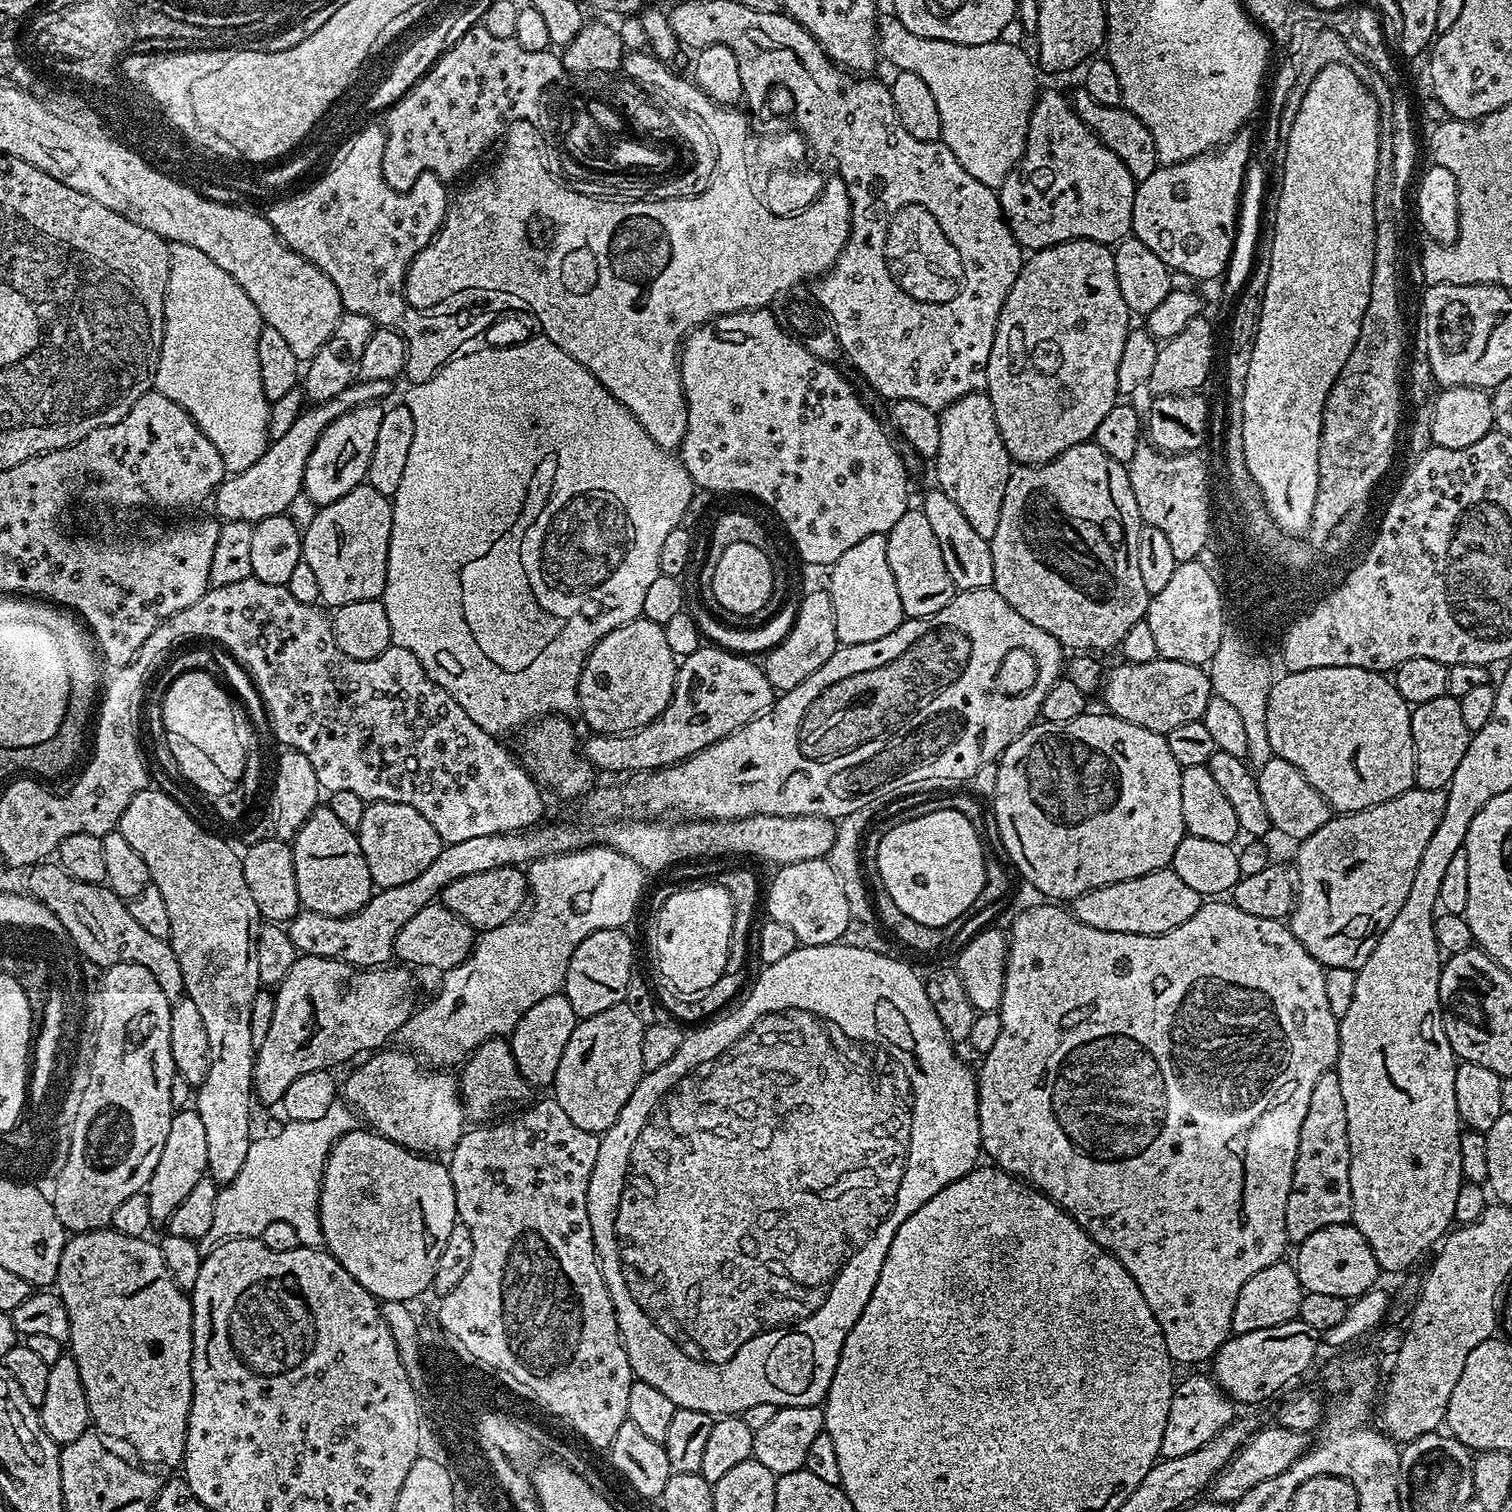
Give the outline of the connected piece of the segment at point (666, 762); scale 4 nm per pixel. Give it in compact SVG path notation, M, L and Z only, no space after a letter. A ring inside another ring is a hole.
M701 646L697 652L683 657L679 661L676 670L676 685L672 691L672 697L670 702L666 706L666 710L662 710L662 714L658 714L658 718L654 718L646 726L641 728L635 728L632 732L619 732L617 736L611 736L605 732L599 734L589 735L589 740L582 744L582 756L593 769L599 770L600 768L604 772L636 772L632 774L643 774L646 772L656 772L659 768L669 768L675 764L680 763L681 760L688 760L694 754L698 754L698 750L706 750L706 746L710 746L714 742L718 742L722 738L726 738L734 730L738 730L742 726L746 726L751 722L755 716L761 716L763 712L769 711L774 703L774 689L770 686L770 682L766 678L763 667L759 663L754 662L755 659L749 658L747 655L739 655L734 652L717 647L717 646Z

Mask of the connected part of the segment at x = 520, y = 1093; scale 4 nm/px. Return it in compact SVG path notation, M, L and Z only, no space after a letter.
M493 1038L482 1042L482 1046L475 1048L472 1055L463 1061L460 1070L461 1072L458 1072L460 1098L464 1101L464 1110L469 1121L495 1121L519 1109L529 1099L527 1096L528 1092L530 1093L530 1085L520 1073L518 1062L514 1060L511 1043L507 1039Z

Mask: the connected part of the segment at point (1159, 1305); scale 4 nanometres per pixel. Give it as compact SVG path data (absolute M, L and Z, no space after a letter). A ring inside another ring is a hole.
M1212 898L1201 903L1200 909L1194 914L1194 918L1186 918L1182 926L1174 926L1174 930L1163 932L1157 936L1143 936L1142 934L1126 934L1125 932L1111 932L1110 930L1098 930L1094 926L1086 926L1086 922L1072 915L1067 907L1056 902L1040 902L1033 908L1028 908L1012 924L1010 939L1008 942L1008 961L1004 971L1004 985L1002 986L1002 1002L999 1006L1002 1030L998 1033L998 1042L990 1051L983 1053L984 1065L978 1068L976 1089L978 1090L978 1122L980 1123L980 1147L985 1157L989 1156L995 1167L1003 1168L1005 1172L1029 1183L1037 1188L1044 1196L1050 1197L1056 1205L1098 1246L1102 1246L1113 1256L1119 1258L1122 1266L1138 1282L1138 1290L1142 1290L1142 1298L1146 1298L1146 1306L1150 1306L1150 1314L1158 1322L1162 1334L1166 1338L1166 1350L1170 1358L1177 1365L1200 1364L1211 1361L1220 1347L1225 1344L1228 1337L1233 1335L1232 1319L1234 1318L1234 1302L1238 1302L1238 1293L1246 1278L1254 1278L1258 1270L1266 1270L1266 1266L1281 1263L1284 1247L1289 1247L1290 1241L1286 1234L1286 1202L1290 1198L1290 1186L1294 1178L1294 1162L1298 1158L1298 1138L1302 1134L1302 1122L1306 1118L1306 1110L1310 1106L1310 1094L1318 1083L1322 1074L1333 1071L1338 1058L1338 1042L1340 1041L1340 1026L1338 1018L1330 1014L1330 1006L1326 999L1326 978L1324 968L1294 938L1291 927L1287 923L1271 920L1270 918L1254 918L1254 914L1246 914L1238 910L1231 902L1225 902L1220 898Z

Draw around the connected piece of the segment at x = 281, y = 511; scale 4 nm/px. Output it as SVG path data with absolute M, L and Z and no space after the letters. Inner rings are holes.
M360 378L346 386L340 394L336 394L329 401L313 403L305 407L300 417L294 422L294 426L290 426L290 430L286 430L282 438L271 441L267 450L262 454L262 458L254 462L254 466L246 466L246 470L231 473L218 485L214 493L217 512L215 515L224 522L229 520L255 522L262 518L285 515L289 511L288 507L296 499L301 499L304 491L306 462L318 438L322 438L326 426L330 426L330 422L342 418L342 414L358 406L383 401L382 398L387 394L388 388L390 388L389 381L370 381Z

